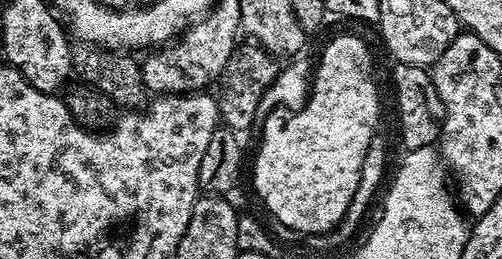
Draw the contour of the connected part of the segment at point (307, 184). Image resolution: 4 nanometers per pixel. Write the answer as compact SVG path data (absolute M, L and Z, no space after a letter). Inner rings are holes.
M337 36L321 52L321 61L316 61L315 71L312 73L312 89L309 98L301 109L286 115L282 124L269 122L260 129L261 149L253 160L253 188L257 191L259 199L265 203L265 208L285 228L293 232L306 232L310 238L316 238L337 227L337 223L347 214L347 206L351 206L351 198L355 198L355 190L359 186L360 171L355 166L361 165L363 158L367 158L367 150L371 142L378 135L377 123L381 120L381 100L377 97L377 84L373 81L373 60L369 57L369 48L357 36Z

